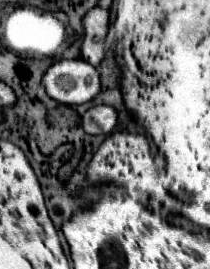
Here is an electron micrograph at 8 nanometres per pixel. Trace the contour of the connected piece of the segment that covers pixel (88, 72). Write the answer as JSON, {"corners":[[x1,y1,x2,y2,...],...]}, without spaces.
{"corners":[[56,60,42,76,42,86,60,104,86,104,100,92,96,68,82,60]]}

